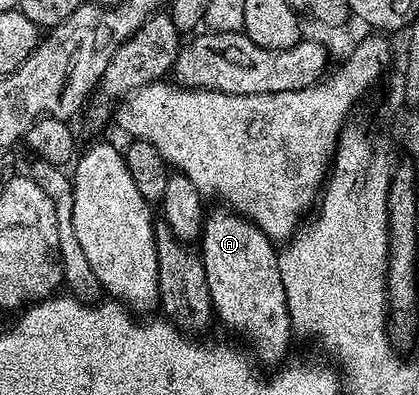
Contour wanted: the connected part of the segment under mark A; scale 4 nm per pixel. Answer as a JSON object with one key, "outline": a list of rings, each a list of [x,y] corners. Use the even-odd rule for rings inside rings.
{"outline":[[[227,207],[216,208],[220,209],[207,210],[204,228],[198,238],[198,252],[206,271],[206,283],[210,287],[210,299],[215,316],[249,345],[247,348],[254,354],[257,362],[265,366],[266,364],[275,366],[285,360],[283,357],[288,353],[288,344],[294,341],[286,291],[282,287],[282,275],[278,271],[277,246],[253,221],[248,221],[242,214],[235,213],[233,209]]]}

